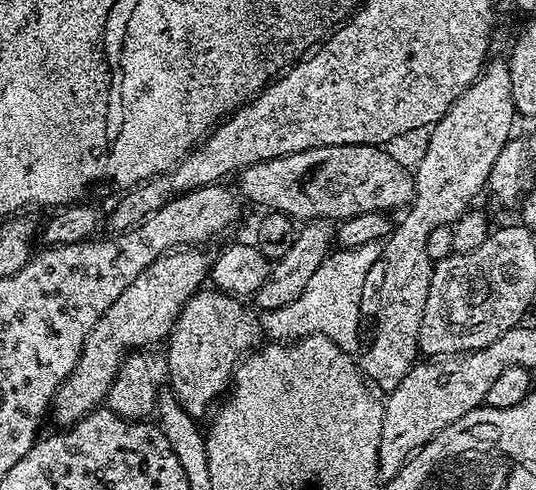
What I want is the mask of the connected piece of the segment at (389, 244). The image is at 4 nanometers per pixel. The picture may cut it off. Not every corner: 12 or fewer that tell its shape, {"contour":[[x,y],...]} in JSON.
{"contour":[[490,58],[433,124],[413,204],[383,243],[362,375],[385,393],[419,359],[427,237],[486,190],[518,118]]}

